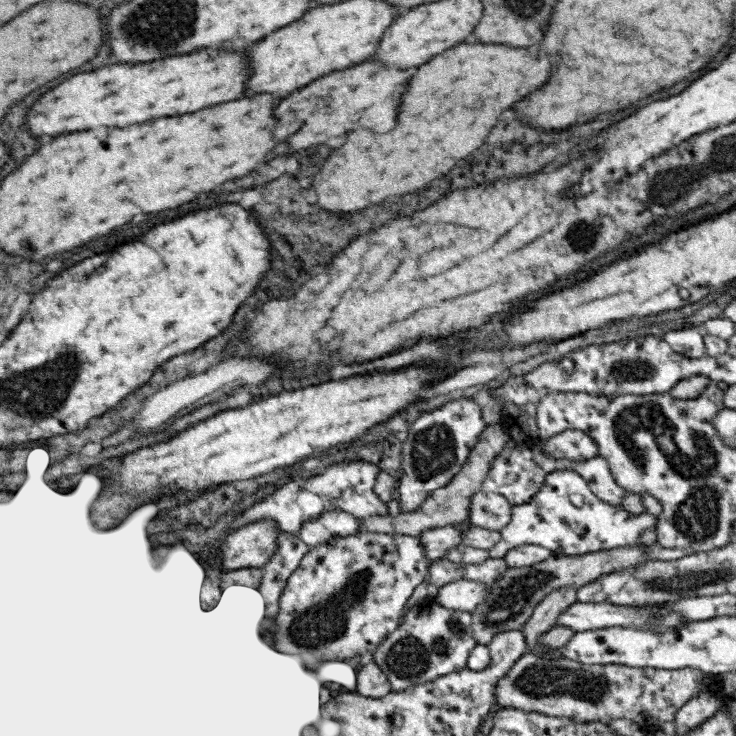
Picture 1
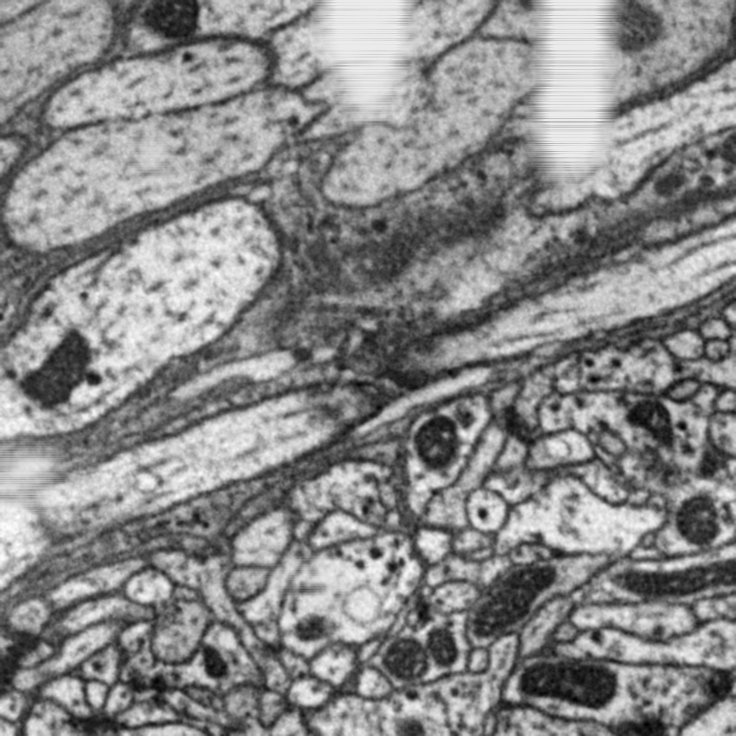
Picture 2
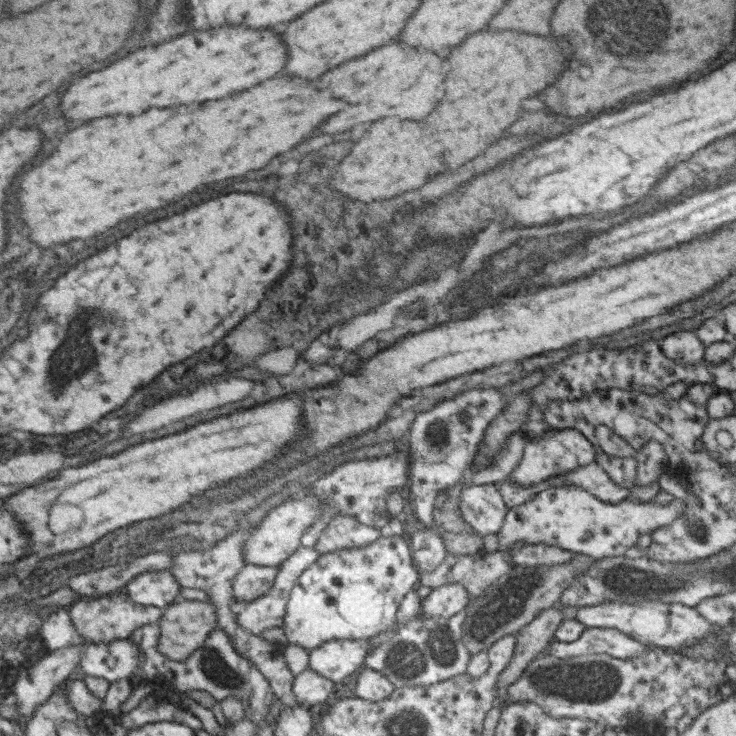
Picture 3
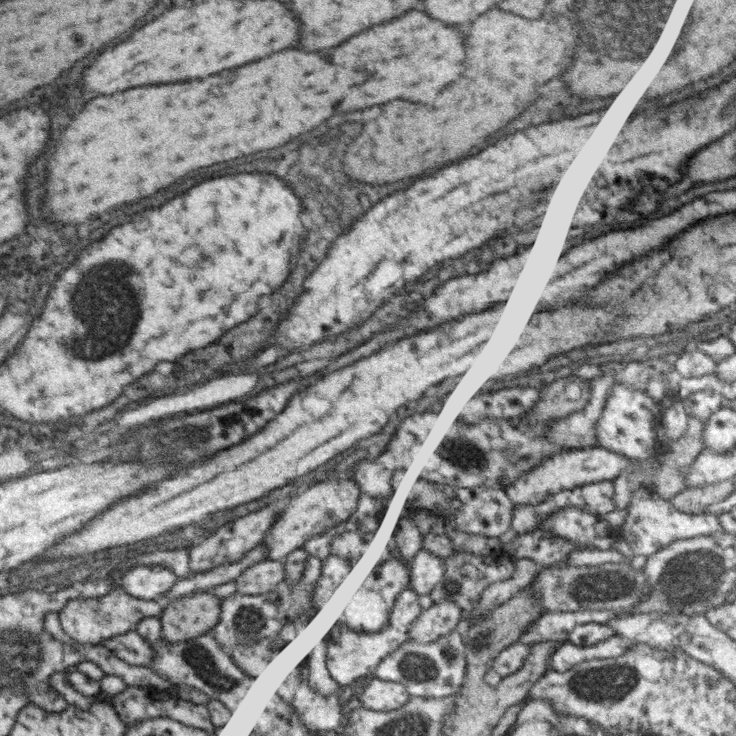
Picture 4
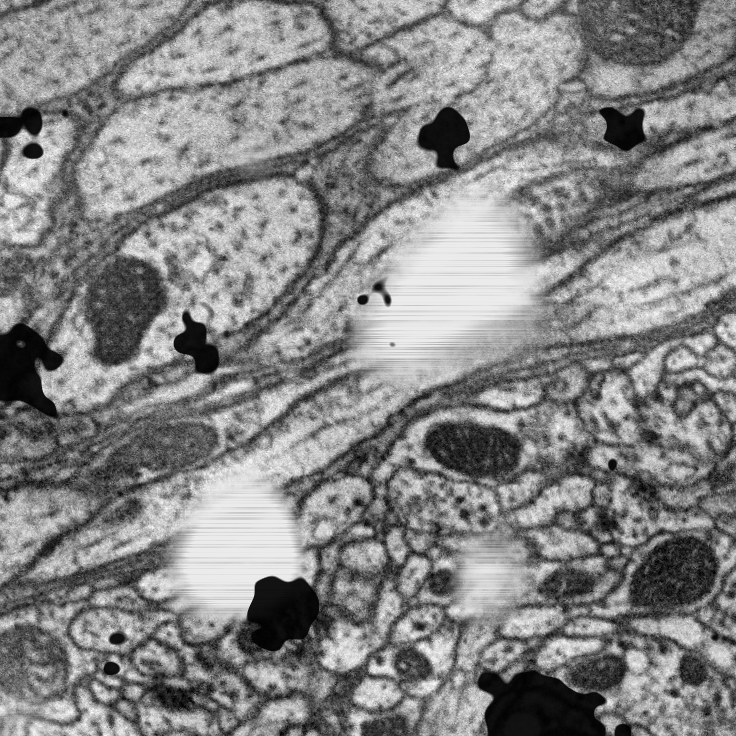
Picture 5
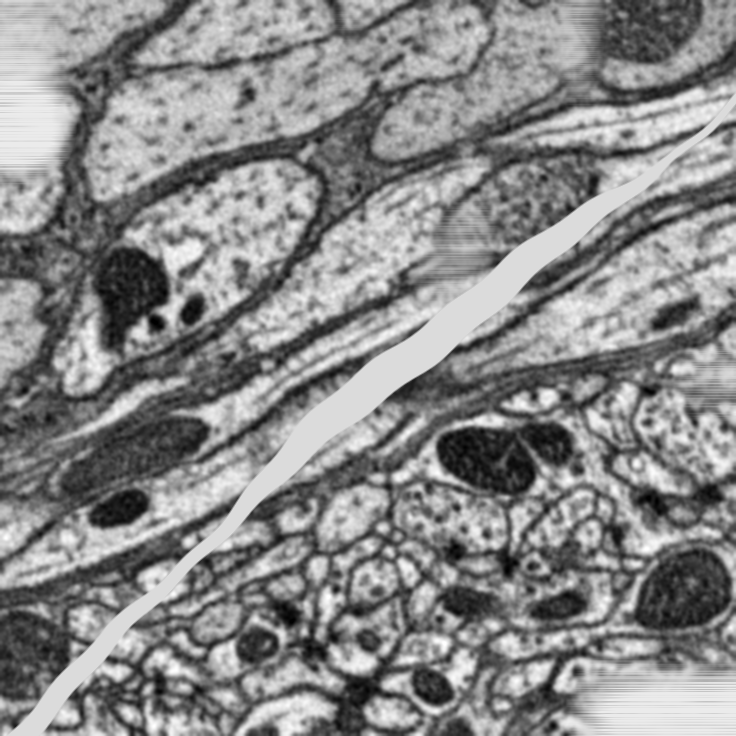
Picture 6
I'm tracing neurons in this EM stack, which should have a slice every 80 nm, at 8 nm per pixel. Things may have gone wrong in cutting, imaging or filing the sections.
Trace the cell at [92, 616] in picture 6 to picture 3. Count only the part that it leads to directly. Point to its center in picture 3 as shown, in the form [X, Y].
[115, 617]

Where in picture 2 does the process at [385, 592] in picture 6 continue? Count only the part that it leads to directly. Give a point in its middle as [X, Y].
[337, 527]

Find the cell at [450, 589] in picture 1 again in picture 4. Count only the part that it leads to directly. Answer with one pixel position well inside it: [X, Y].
[432, 623]

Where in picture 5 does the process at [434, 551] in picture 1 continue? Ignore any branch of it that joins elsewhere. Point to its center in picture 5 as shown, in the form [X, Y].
[409, 578]

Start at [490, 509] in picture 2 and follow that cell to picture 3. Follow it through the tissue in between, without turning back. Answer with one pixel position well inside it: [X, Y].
[483, 509]

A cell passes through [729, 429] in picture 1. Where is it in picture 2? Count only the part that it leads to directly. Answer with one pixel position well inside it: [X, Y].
[733, 435]

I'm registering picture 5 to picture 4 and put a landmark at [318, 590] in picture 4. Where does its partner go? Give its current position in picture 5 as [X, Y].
[324, 594]

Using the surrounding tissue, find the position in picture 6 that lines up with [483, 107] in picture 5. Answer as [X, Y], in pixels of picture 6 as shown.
[471, 93]

